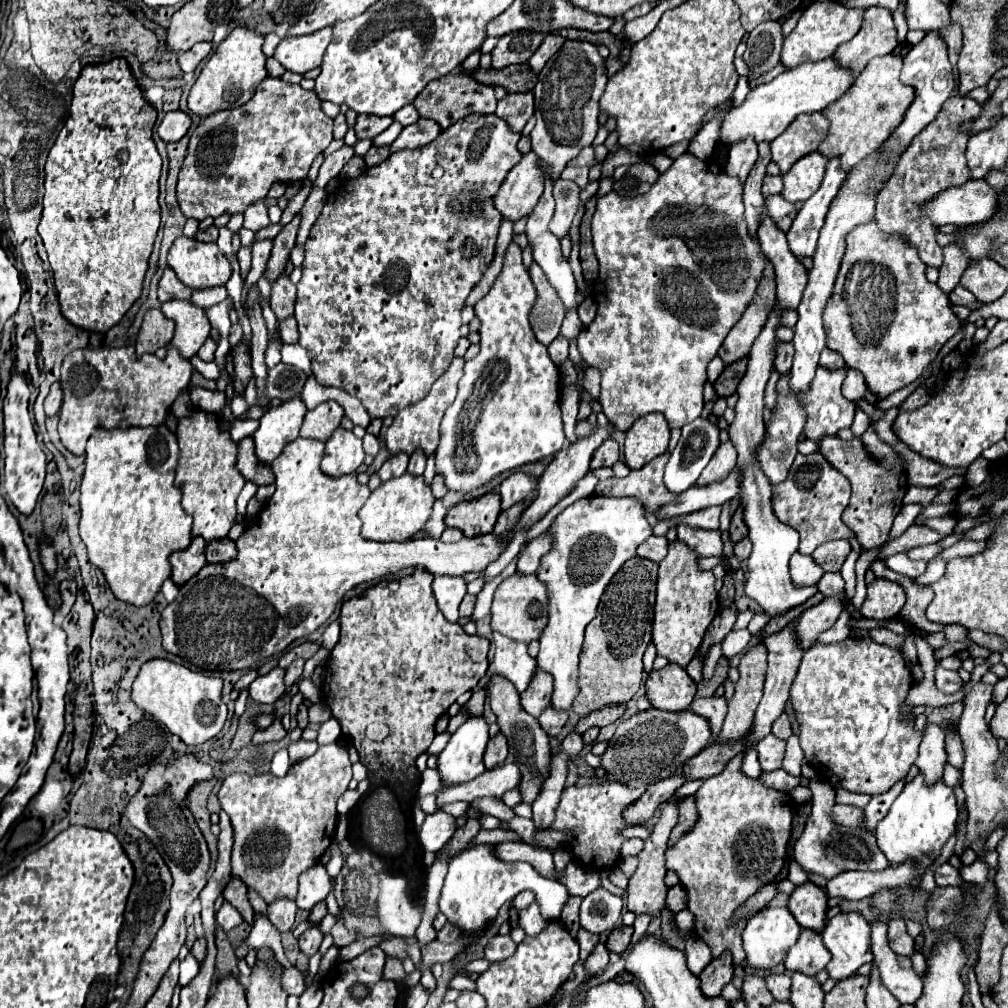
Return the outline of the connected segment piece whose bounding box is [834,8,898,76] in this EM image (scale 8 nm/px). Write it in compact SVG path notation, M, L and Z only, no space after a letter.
M868 8L862 16L860 32L850 42L842 44L834 58L844 66L850 66L854 76L858 76L872 58L890 54L896 44L892 14L886 8Z

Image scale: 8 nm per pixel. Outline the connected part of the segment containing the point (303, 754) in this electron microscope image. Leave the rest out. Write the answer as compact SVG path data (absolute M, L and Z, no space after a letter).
M296 740L288 746L288 752L290 752L290 760L292 762L298 762L298 760L304 760L304 758L310 758L312 752L318 750L318 744L316 742L306 742L306 740Z

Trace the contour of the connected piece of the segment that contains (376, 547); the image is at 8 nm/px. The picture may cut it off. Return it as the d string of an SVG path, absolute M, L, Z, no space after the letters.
M610 424L606 428L596 428L596 432L590 438L566 444L556 454L556 458L538 478L538 498L532 502L532 506L526 508L520 524L512 532L508 532L508 536L484 534L474 538L462 538L456 544L444 544L434 538L416 538L394 544L364 540L360 536L358 510L370 496L368 486L358 484L356 476L352 474L342 478L326 476L320 470L324 442L296 438L272 462L272 472L276 476L276 492L254 520L254 526L248 526L244 534L238 538L238 558L228 564L206 564L196 576L192 576L184 586L180 586L178 598L164 608L160 618L164 648L170 654L176 654L188 660L190 664L198 666L200 670L246 670L250 666L266 662L270 656L286 652L292 642L306 638L308 634L324 626L326 620L332 616L336 604L342 600L342 596L362 582L396 574L402 568L418 566L426 572L432 572L434 576L464 576L468 572L482 572L504 552L504 548L518 530L538 522L558 500L562 500L586 476L592 452L606 438L610 438L610 432Z

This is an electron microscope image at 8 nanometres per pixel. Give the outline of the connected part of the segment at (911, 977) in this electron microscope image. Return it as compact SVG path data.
M872 924L872 952L874 960L880 964L880 974L884 986L896 996L900 1004L914 1004L922 992L922 978L912 968L900 968L896 954L888 948L886 924Z

